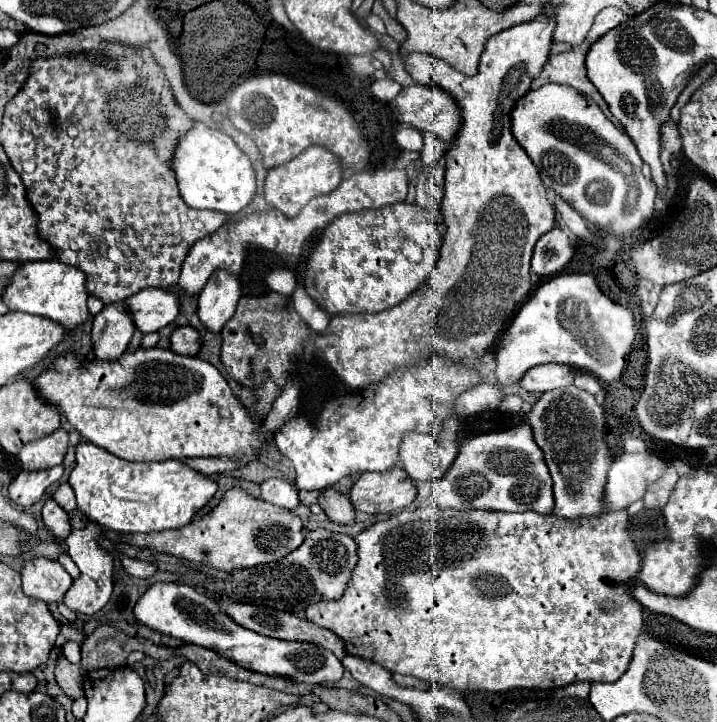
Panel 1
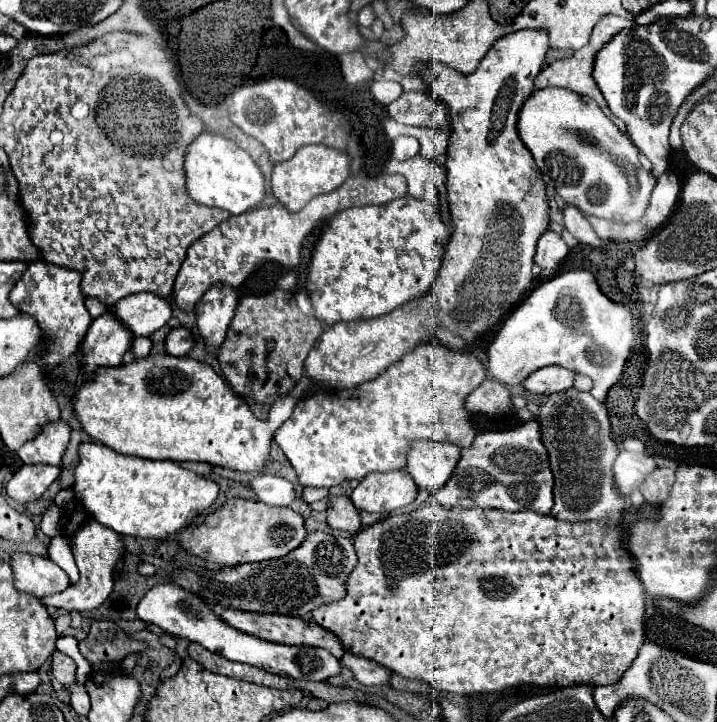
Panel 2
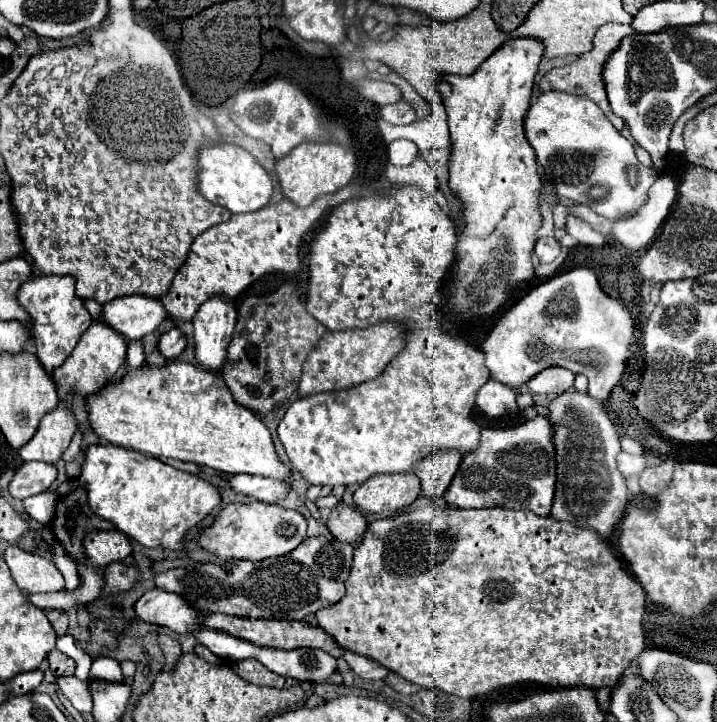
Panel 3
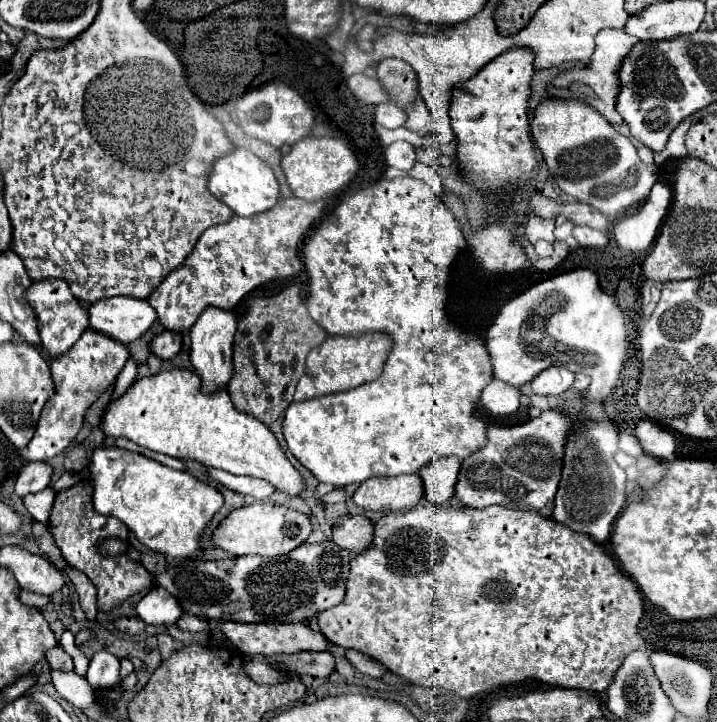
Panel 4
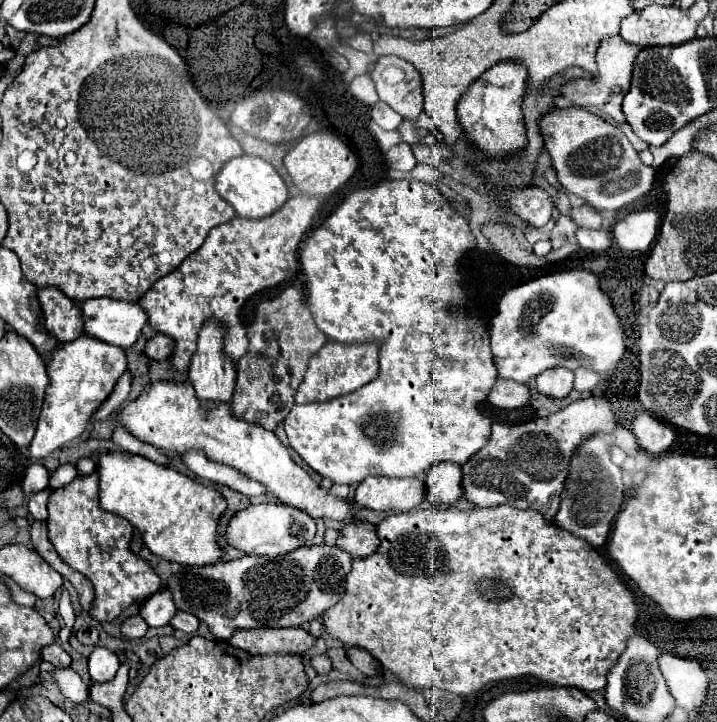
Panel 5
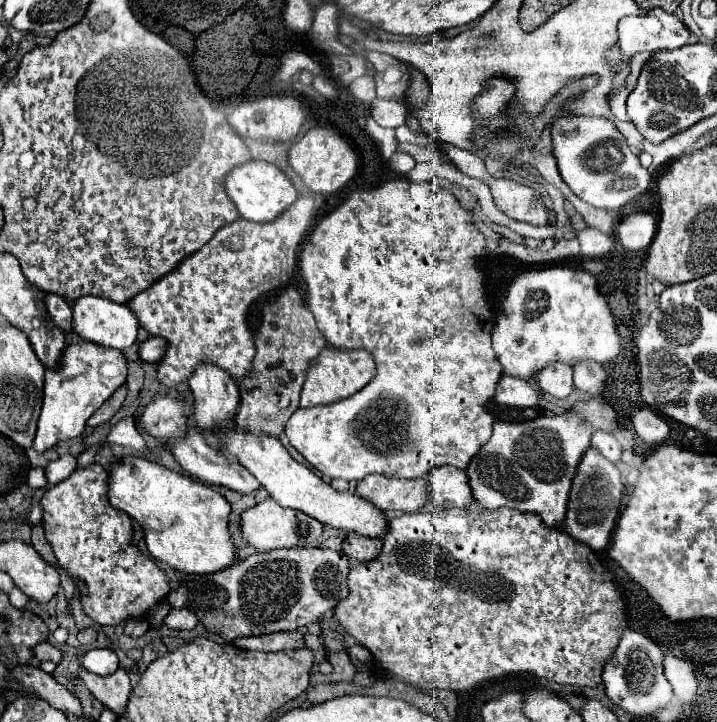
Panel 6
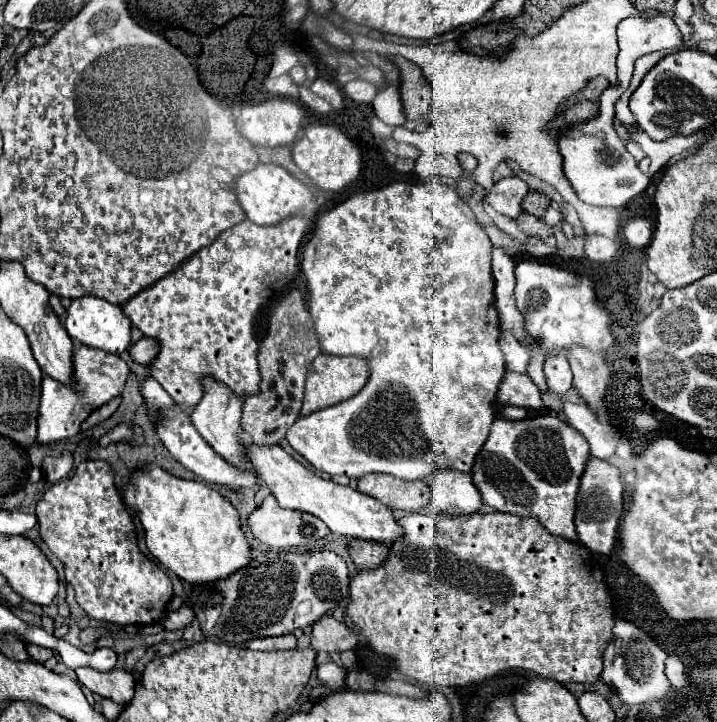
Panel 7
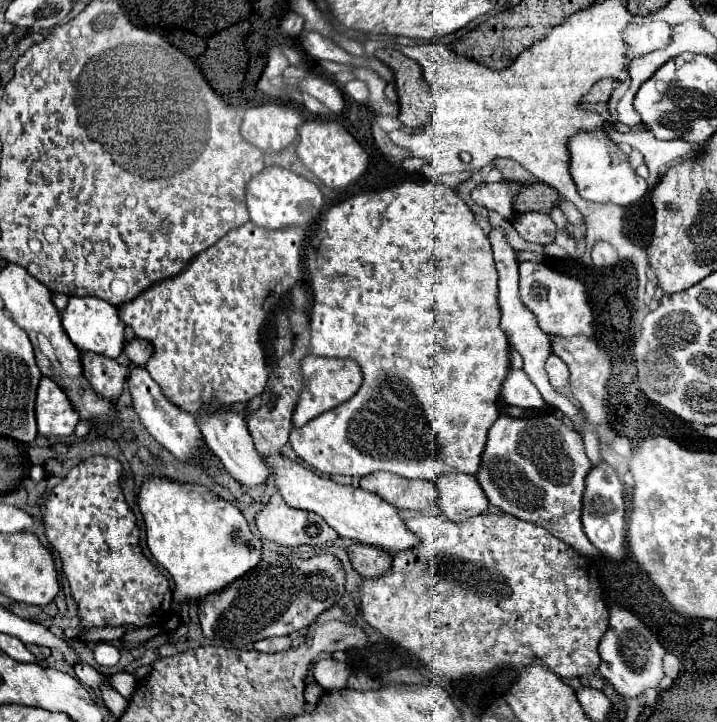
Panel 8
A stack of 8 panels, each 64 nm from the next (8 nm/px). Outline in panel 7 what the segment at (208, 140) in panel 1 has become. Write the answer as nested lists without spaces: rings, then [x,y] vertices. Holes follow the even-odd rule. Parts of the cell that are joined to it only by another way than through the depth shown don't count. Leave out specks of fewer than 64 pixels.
[[[260,164],[256,166],[256,170],[240,176],[240,182],[236,184],[236,194],[248,220],[258,226],[274,226],[296,214],[312,218],[318,208],[314,190],[276,164]]]

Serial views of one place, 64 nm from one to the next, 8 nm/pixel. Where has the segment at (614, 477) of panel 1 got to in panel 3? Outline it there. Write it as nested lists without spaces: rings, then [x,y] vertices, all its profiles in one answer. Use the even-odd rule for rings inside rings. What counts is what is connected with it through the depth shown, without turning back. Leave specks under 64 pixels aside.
[[[620,452],[618,454],[618,468],[622,470],[624,478],[628,478],[628,476],[640,476],[642,470],[646,468],[646,460],[644,460],[644,456],[632,456],[632,454]]]

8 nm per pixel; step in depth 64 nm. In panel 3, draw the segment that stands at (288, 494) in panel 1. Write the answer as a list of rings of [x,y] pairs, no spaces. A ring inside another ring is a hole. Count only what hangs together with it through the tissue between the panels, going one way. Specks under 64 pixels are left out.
[[[236,474],[236,476],[226,476],[226,482],[234,492],[242,492],[252,496],[254,500],[272,504],[284,498],[290,490],[290,486],[280,484],[278,480],[268,480],[262,476],[248,476],[248,474]]]

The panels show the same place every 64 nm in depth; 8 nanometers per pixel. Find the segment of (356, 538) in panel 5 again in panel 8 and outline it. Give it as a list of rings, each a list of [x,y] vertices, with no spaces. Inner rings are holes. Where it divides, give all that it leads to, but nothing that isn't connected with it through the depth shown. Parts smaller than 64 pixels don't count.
[[[352,544],[348,548],[350,562],[354,570],[362,578],[374,578],[382,576],[392,568],[392,558],[386,552],[380,552],[380,548],[368,548],[364,544]]]

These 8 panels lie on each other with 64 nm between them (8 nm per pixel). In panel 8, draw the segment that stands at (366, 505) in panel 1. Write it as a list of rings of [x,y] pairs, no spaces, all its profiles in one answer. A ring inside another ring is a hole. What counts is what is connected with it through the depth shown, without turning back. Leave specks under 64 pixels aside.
[[[374,472],[360,480],[360,488],[374,492],[394,504],[396,508],[406,510],[428,510],[436,504],[436,484],[426,480],[408,480],[390,472]]]

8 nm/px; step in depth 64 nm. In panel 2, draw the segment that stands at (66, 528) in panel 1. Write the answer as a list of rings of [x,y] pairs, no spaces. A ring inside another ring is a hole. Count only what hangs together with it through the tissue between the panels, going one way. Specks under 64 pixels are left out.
[[[52,506],[44,516],[42,516],[42,524],[40,524],[42,532],[50,538],[60,536],[60,508]]]

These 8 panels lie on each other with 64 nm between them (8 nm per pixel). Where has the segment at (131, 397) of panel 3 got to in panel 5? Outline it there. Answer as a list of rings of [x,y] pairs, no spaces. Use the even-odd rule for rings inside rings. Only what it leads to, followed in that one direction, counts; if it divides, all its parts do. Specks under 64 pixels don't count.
[[[186,382],[150,384],[146,394],[130,402],[124,412],[120,412],[118,422],[124,422],[124,426],[128,426],[128,430],[136,438],[168,452],[182,454],[190,448],[200,448],[208,456],[212,456],[212,460],[234,466],[252,480],[262,482],[266,490],[282,504],[304,510],[312,518],[330,518],[342,524],[362,520],[358,518],[360,506],[354,500],[332,496],[318,482],[314,482],[312,476],[290,458],[288,448],[276,438],[274,432],[268,432],[266,428],[248,424],[244,420],[236,420],[230,408],[216,408],[212,416],[208,416],[208,412],[204,414],[204,408],[200,408],[200,404],[196,404],[196,396],[192,396],[192,386],[188,386]]]

